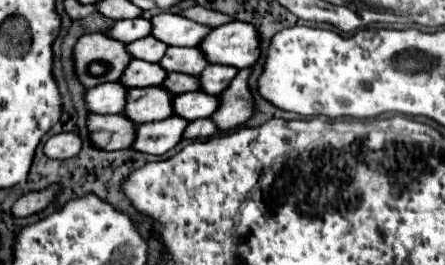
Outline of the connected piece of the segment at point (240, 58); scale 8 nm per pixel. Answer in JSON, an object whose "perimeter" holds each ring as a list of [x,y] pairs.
{"perimeter":[[[230,21],[218,29],[212,29],[200,41],[198,49],[208,63],[230,65],[236,69],[252,67],[260,57],[258,33],[254,33],[252,25],[242,21]]]}

